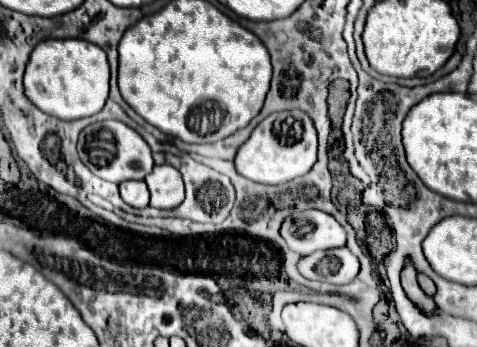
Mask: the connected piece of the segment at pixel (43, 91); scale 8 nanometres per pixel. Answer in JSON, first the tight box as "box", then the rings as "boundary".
{"box":[24,39,108,119],"boundary":[[[50,39],[36,45],[24,73],[24,95],[44,113],[58,119],[82,119],[102,111],[108,99],[108,59],[94,43],[82,39]]]}

